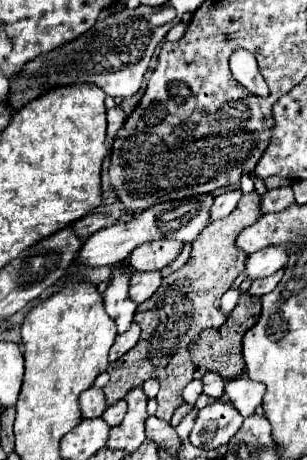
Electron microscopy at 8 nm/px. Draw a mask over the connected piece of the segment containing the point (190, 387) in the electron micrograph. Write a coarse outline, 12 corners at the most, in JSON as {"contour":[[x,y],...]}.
{"contour":[[191,380],[183,390],[187,404],[195,406],[201,396],[201,380]]}

